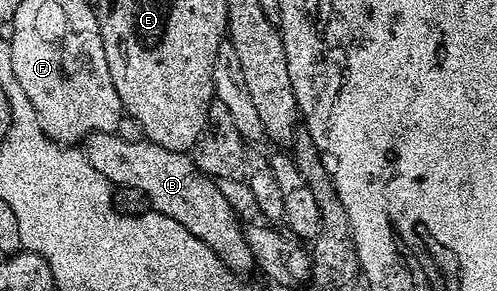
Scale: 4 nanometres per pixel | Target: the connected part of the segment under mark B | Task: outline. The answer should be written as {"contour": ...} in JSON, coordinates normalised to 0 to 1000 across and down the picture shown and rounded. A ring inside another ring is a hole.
{"contour":[[[231,454],[175,464],[171,526],[179,564],[187,564],[225,643],[278,646],[292,660],[310,732],[340,742],[340,756],[356,756],[356,770],[380,784],[396,825],[429,852],[459,921],[475,935],[515,924],[509,866],[495,835],[491,780],[481,770],[473,722],[461,687],[453,687],[439,622],[404,588],[382,526],[348,522],[294,481],[260,491]]]}

